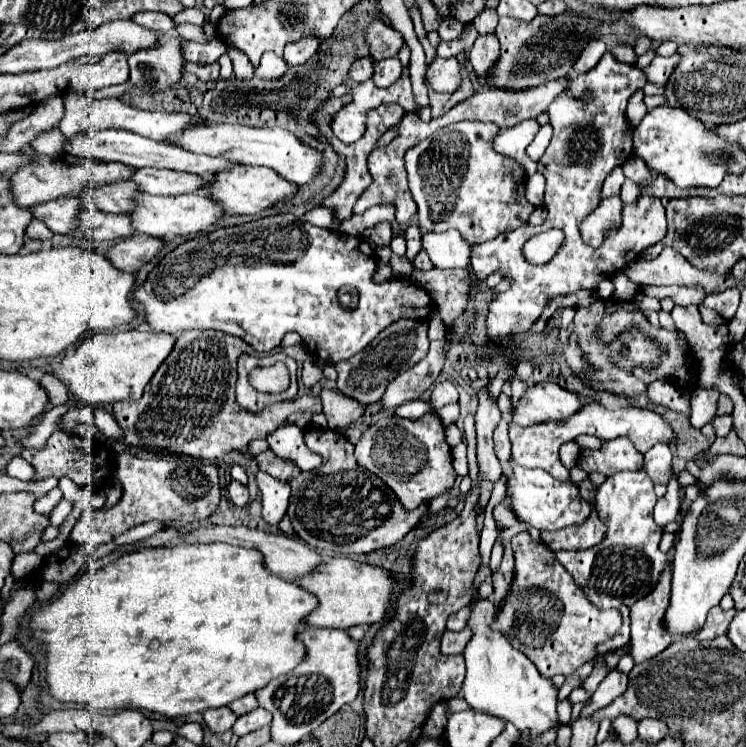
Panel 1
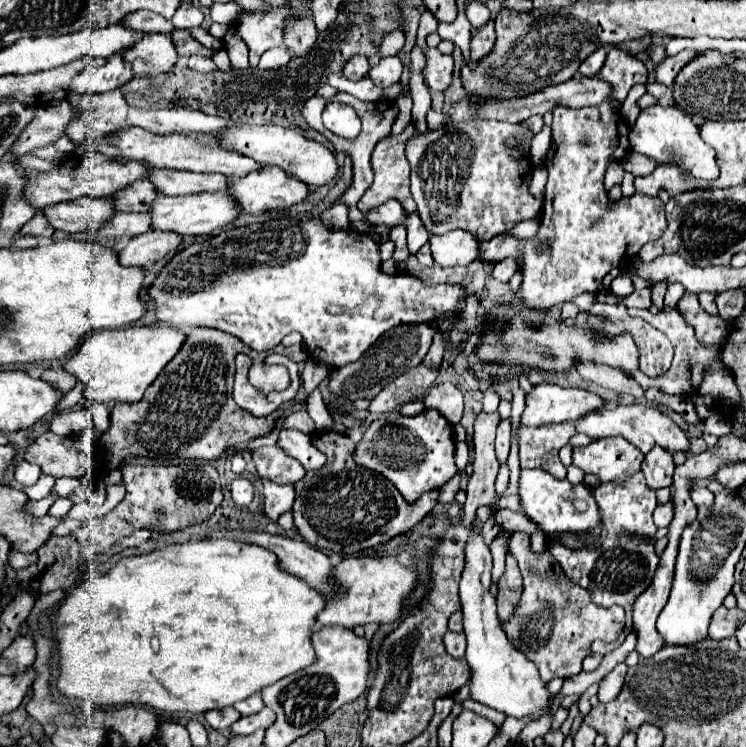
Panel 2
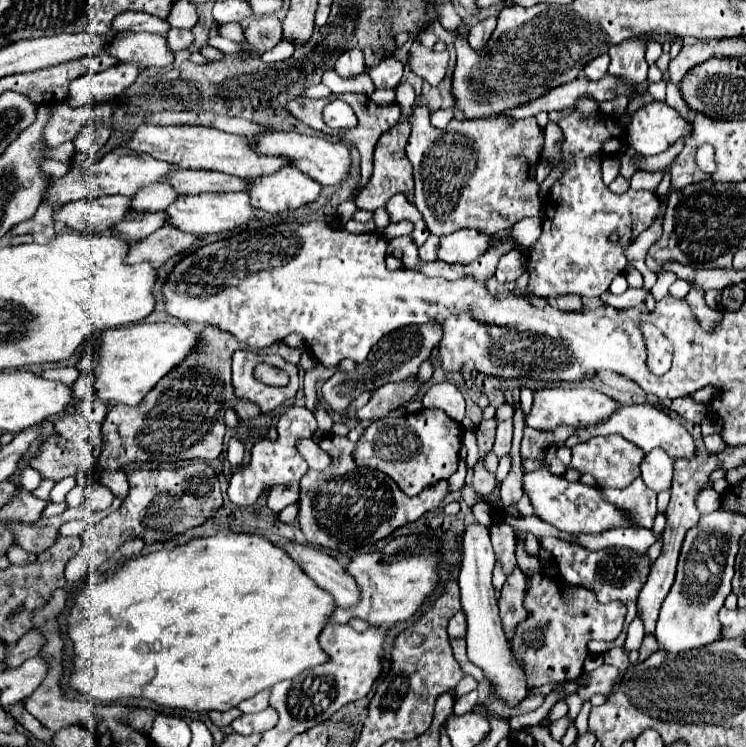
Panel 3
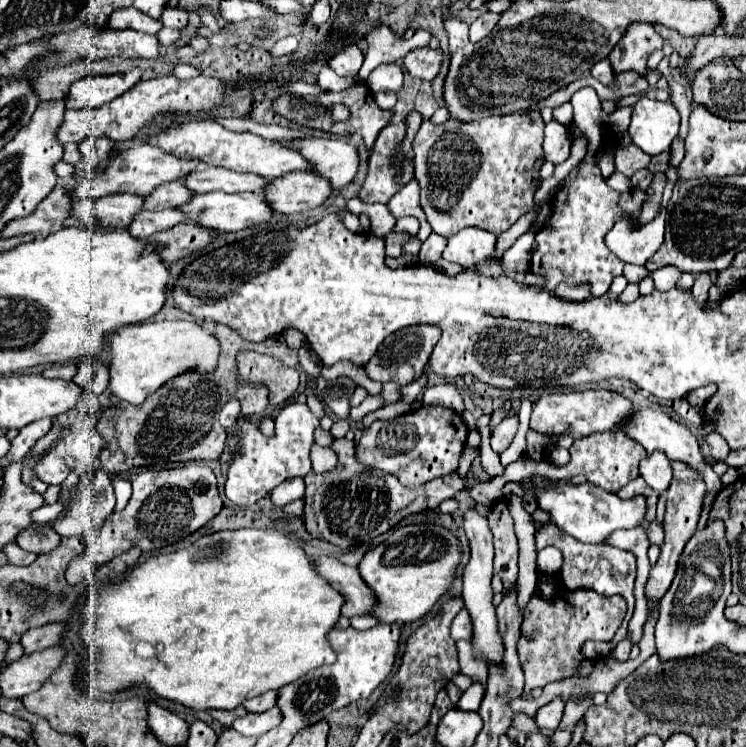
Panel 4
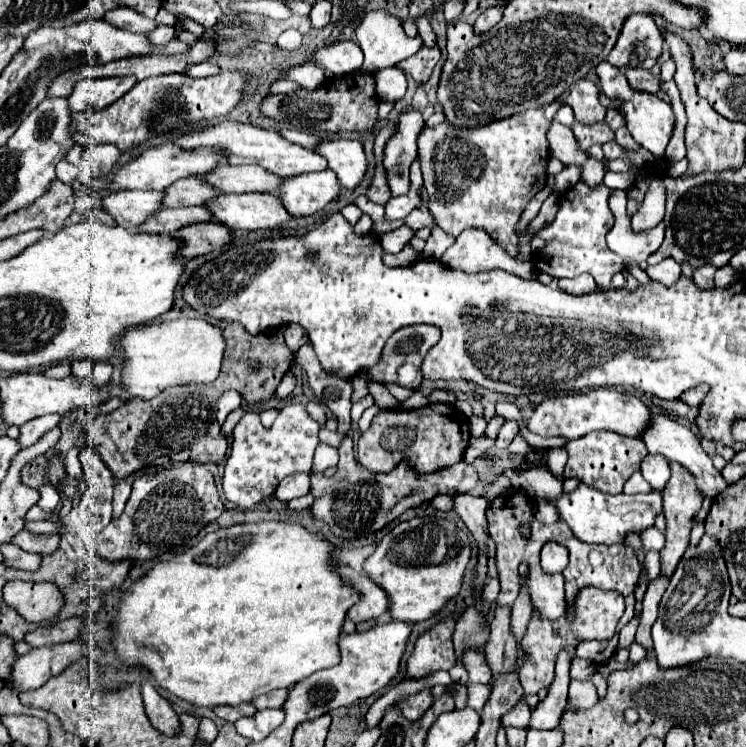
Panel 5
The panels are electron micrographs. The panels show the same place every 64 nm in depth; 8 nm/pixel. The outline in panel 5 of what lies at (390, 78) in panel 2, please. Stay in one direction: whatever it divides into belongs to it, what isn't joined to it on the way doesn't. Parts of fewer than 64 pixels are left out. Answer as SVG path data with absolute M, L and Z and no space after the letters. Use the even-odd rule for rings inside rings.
M384 68L376 76L376 94L382 102L398 102L406 94L406 74L398 68Z

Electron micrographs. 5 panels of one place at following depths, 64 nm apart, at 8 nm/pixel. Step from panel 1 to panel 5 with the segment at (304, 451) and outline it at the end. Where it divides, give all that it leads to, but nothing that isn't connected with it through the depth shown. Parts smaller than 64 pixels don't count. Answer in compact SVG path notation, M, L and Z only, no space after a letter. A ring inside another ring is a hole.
M319 443L316 452L314 452L314 464L312 464L312 472L323 473L327 469L338 464L339 455L336 448L327 444Z

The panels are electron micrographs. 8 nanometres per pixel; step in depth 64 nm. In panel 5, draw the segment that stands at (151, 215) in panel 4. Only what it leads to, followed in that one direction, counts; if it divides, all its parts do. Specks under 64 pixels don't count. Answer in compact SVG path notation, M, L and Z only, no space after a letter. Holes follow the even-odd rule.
M190 206L190 208L164 208L148 224L144 224L142 232L152 234L174 234L180 226L190 226L194 222L208 222L212 220L212 212L204 206Z

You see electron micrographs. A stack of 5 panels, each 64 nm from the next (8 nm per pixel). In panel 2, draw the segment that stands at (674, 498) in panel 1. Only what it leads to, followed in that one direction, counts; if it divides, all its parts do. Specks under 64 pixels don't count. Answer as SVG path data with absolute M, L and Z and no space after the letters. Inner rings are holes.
M666 504L666 506L658 506L654 510L654 524L656 528L666 528L672 520L672 504Z

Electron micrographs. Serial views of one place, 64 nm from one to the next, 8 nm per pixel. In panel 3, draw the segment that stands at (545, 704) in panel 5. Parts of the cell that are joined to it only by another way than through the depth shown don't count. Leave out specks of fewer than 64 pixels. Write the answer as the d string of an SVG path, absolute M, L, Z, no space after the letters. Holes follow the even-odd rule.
M563 701L556 702L556 704L550 708L550 712L546 714L546 722L548 722L548 726L554 724L556 720L560 720L560 718L566 716L566 714L568 714L568 706L566 706Z

